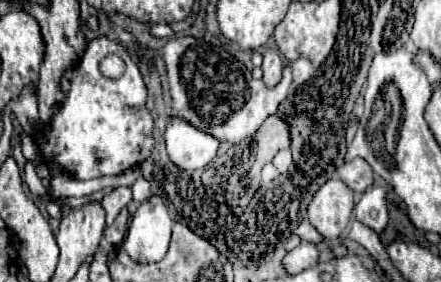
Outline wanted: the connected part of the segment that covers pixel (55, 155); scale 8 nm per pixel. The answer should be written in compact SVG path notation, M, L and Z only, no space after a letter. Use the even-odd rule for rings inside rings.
M107 37L89 41L79 65L65 71L63 89L67 97L55 115L53 127L47 127L37 141L45 163L57 159L57 163L67 167L77 179L95 179L121 173L149 157L153 149L153 121L145 109L147 87L137 61L121 45ZM107 55L119 55L125 61L125 73L119 79L101 75L99 63Z

